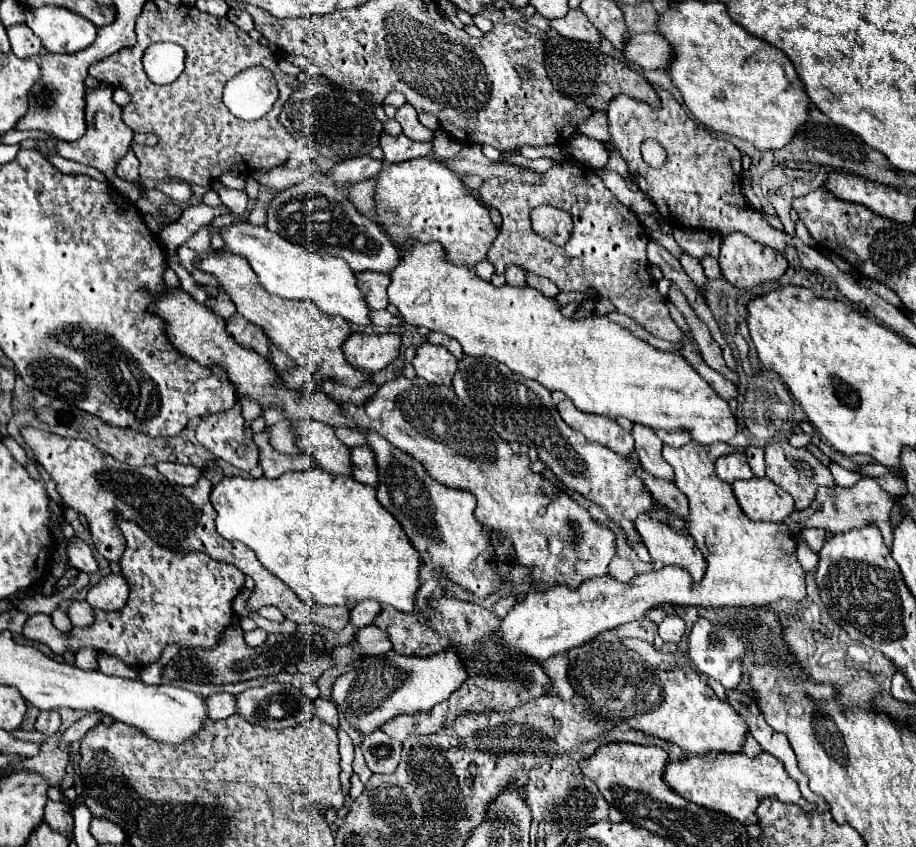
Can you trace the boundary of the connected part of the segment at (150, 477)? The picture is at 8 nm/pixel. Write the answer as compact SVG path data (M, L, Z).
M23 428L21 434L35 460L55 480L57 492L61 494L65 506L87 516L93 544L97 552L109 562L119 562L127 547L126 539L117 522L119 518L123 518L135 522L143 532L151 536L151 540L155 540L163 548L181 554L203 552L209 554L213 560L233 564L245 576L251 576L255 580L255 588L245 602L249 612L259 612L259 608L263 606L275 606L283 612L285 618L297 624L315 622L333 630L341 630L349 622L349 610L345 610L343 606L331 608L319 604L305 604L293 590L289 590L289 586L283 584L283 580L279 580L261 562L257 562L255 552L249 546L243 546L243 542L229 542L225 538L219 538L215 530L215 508L211 506L209 500L213 484L207 478L199 478L199 482L195 482L193 486L177 486L167 482L153 466L143 468L127 466L103 454L89 440L63 438L37 428Z

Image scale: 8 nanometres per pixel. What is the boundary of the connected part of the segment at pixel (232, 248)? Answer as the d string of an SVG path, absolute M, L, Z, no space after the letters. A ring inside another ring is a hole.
M249 222L231 224L221 230L221 236L229 252L241 254L249 260L261 286L269 294L277 294L281 298L309 298L327 314L339 314L347 322L363 328L373 326L371 308L365 302L365 294L357 288L357 278L343 258L331 256L323 250L311 252L305 246L295 246L265 226L251 226Z

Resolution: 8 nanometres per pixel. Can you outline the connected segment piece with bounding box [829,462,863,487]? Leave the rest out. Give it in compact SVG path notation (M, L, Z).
M835 462L829 466L829 470L836 483L840 486L853 486L853 484L856 484L861 478L863 478L863 476L857 474L857 472L848 471Z

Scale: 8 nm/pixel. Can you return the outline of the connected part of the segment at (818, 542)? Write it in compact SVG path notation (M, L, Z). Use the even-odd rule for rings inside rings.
M803 528L803 540L809 542L809 546L819 552L825 544L825 538L827 538L827 530L821 530L821 528Z

